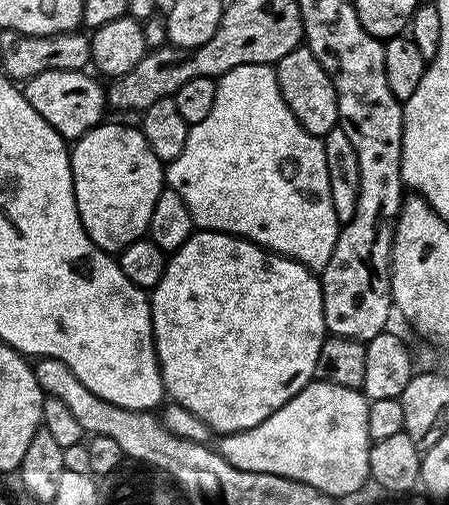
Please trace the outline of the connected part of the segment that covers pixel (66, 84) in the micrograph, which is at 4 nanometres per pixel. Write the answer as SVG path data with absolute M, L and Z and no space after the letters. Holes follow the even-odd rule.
M48 71L24 80L23 90L31 109L47 121L67 141L76 141L93 127L100 127L106 118L107 91L100 87L91 76L80 71ZM105 115L105 116L104 116Z

